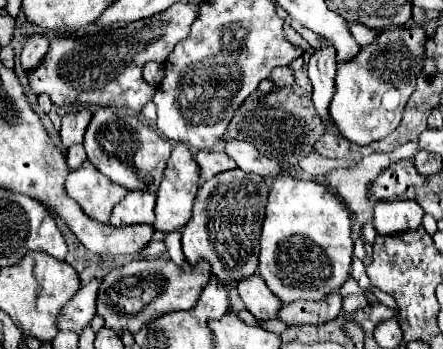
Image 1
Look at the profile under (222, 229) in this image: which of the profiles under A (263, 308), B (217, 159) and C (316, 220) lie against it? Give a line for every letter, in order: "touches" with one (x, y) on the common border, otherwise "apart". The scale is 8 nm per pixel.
A: touches (246, 276)
B: touches (217, 174)
C: touches (261, 227)

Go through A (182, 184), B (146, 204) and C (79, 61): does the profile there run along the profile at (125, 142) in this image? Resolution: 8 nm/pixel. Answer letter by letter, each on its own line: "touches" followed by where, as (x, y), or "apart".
A: touches (164, 168)
B: touches (142, 190)
C: touches (122, 110)

